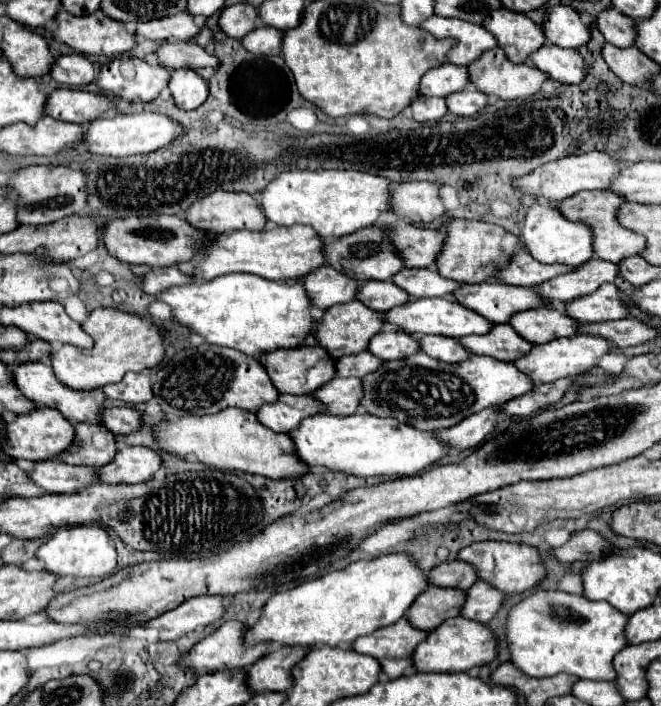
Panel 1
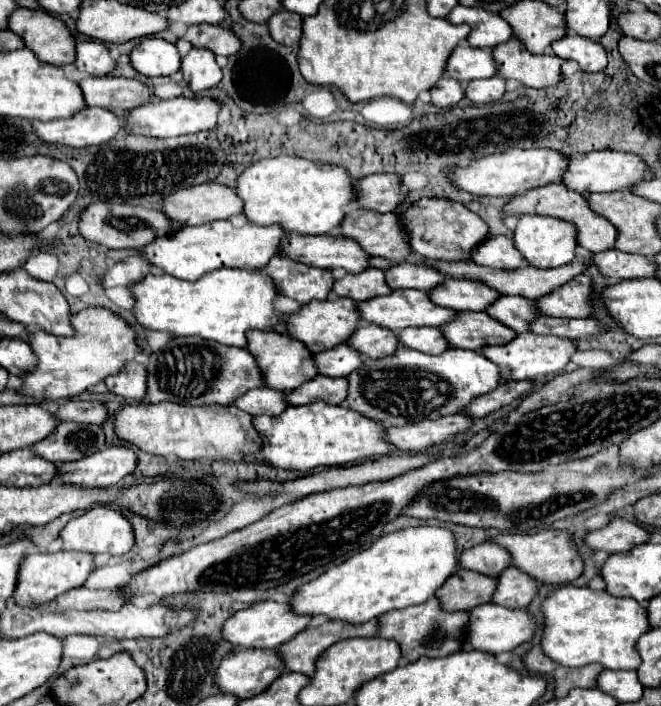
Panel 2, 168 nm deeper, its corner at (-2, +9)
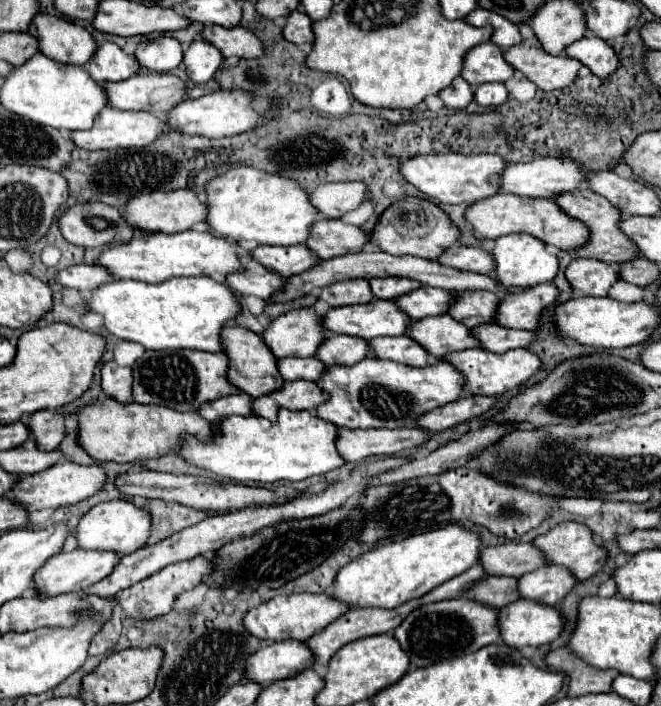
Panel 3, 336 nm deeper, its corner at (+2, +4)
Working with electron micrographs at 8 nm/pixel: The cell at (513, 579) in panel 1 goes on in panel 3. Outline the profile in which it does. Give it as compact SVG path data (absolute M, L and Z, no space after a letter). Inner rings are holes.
M572 521L556 525L556 527L554 527L552 531L548 531L546 535L536 537L536 539L532 541L532 545L544 553L548 565L566 567L578 581L584 581L584 579L596 575L596 573L602 569L604 561L608 559L606 551L594 543L592 531L590 531L586 525L582 525L582 523L572 523Z

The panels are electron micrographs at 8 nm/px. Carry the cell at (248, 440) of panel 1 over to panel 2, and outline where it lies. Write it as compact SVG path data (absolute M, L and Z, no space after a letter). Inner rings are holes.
M158 402L158 404L126 404L114 412L114 432L116 436L136 446L142 452L156 454L156 456L168 456L176 454L182 460L196 460L196 458L240 458L244 454L252 454L256 446L260 446L260 440L256 438L256 430L252 430L252 416L244 414L242 410L236 410L236 406L180 406L172 402Z

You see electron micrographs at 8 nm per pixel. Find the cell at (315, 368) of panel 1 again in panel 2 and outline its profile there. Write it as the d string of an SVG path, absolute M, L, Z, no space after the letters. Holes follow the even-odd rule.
M248 330L246 350L254 356L260 368L264 386L268 388L290 392L316 376L316 368L312 366L312 354L308 352L308 348L286 334L276 334L272 330Z

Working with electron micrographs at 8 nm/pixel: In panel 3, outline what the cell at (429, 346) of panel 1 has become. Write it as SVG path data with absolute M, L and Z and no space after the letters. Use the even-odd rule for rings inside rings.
M408 335L372 339L370 347L372 347L372 357L378 359L390 359L414 367L428 365L428 351Z

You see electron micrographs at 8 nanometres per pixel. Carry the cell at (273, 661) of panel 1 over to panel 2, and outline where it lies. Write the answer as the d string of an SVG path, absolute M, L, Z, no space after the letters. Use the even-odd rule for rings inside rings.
M315 616L310 622L310 626L306 630L302 630L300 634L296 634L290 642L286 642L284 646L278 648L280 656L284 658L284 664L288 666L288 670L292 672L302 672L306 676L314 676L316 672L316 660L320 658L320 654L324 654L324 650L328 650L332 644L346 640L346 638L356 638L356 636L376 636L378 632L378 618L372 618L372 622L360 624L360 626L352 626L350 622L340 622L340 620L329 620L326 616Z

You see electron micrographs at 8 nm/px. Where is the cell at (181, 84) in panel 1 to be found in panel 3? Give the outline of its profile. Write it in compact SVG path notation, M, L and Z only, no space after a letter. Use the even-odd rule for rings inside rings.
M196 39L184 51L184 69L194 85L208 83L222 63L220 51L204 39Z

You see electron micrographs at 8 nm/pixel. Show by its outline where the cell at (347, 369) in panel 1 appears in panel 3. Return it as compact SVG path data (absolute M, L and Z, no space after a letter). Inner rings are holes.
M308 357L308 359L280 359L280 375L284 377L284 381L296 381L296 379L308 379L308 381L318 381L320 375L326 371L328 367L316 359L316 357Z

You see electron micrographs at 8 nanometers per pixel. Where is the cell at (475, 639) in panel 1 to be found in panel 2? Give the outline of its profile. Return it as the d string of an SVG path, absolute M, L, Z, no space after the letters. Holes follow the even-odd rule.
M484 604L478 606L470 612L470 624L468 624L468 646L476 648L476 650L484 650L484 652L506 652L506 650L514 650L516 646L530 642L532 636L536 632L536 620L532 614L528 614L526 610L520 608L504 608L500 604Z

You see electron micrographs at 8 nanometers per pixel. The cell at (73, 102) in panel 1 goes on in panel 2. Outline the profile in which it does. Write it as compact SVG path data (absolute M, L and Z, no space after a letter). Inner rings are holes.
M118 76L84 78L80 82L80 88L84 90L88 106L116 110L116 114L134 110L154 100L154 88L142 84L136 78L118 78Z

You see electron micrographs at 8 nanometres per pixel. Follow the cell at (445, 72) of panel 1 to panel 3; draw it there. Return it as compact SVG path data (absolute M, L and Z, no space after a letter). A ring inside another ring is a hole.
M480 43L464 55L460 75L466 83L476 87L488 81L506 81L512 73L514 69L504 61L498 47L492 47L492 43Z

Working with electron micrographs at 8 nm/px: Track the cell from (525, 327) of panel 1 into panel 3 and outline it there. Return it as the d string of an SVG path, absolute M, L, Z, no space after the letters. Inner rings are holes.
M464 291L464 293L456 293L456 299L454 299L448 315L452 315L456 321L460 321L468 329L472 329L478 325L494 323L498 303L500 303L500 297L496 293Z

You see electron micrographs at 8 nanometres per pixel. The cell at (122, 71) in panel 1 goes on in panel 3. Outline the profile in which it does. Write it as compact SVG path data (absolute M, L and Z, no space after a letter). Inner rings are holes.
M152 37L138 43L134 57L154 73L170 73L182 63L182 47L172 37Z

